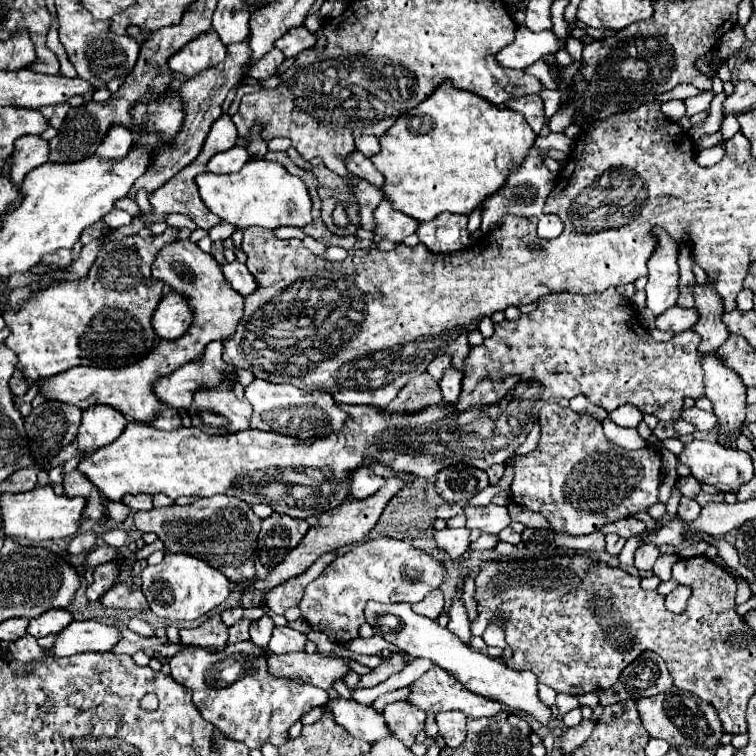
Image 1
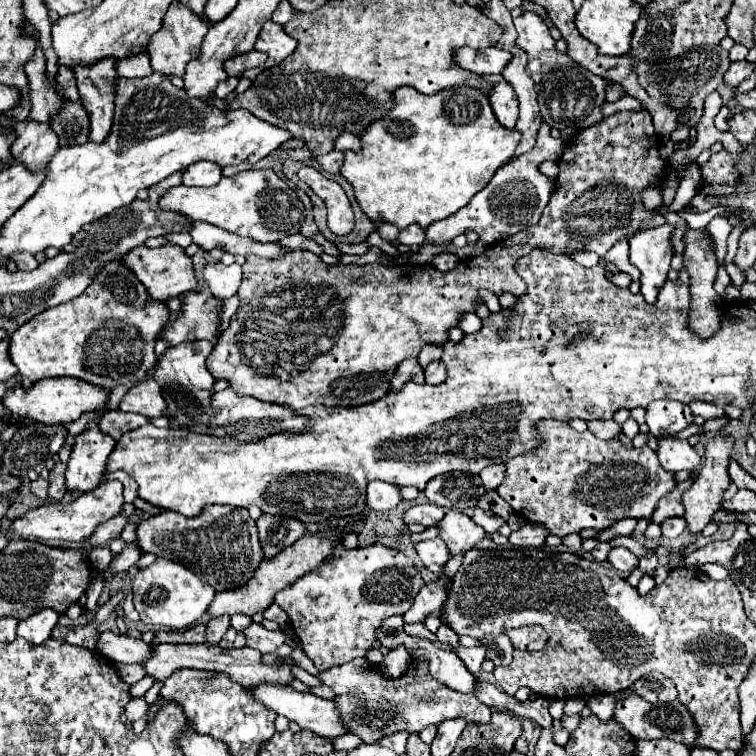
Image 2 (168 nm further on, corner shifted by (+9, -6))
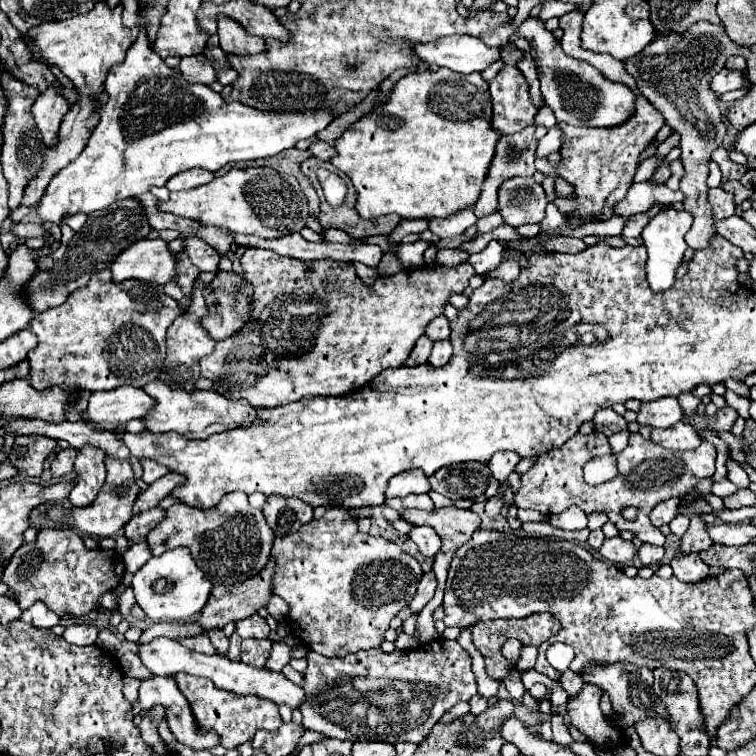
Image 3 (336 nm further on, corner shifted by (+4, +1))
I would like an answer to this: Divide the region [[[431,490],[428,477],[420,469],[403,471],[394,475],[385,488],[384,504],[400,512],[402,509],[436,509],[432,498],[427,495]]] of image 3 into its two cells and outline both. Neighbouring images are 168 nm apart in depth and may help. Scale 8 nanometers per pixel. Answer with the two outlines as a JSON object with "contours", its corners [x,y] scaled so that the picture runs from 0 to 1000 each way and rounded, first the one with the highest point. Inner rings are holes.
{"contours":[[[[556,620],[533,623],[521,628],[509,646],[509,660],[534,659],[544,653],[565,653],[570,648],[566,631]]],[[[544,653],[534,659],[512,660],[508,667],[529,677],[532,673],[556,673],[571,676],[577,673],[571,659],[565,653]]]]}

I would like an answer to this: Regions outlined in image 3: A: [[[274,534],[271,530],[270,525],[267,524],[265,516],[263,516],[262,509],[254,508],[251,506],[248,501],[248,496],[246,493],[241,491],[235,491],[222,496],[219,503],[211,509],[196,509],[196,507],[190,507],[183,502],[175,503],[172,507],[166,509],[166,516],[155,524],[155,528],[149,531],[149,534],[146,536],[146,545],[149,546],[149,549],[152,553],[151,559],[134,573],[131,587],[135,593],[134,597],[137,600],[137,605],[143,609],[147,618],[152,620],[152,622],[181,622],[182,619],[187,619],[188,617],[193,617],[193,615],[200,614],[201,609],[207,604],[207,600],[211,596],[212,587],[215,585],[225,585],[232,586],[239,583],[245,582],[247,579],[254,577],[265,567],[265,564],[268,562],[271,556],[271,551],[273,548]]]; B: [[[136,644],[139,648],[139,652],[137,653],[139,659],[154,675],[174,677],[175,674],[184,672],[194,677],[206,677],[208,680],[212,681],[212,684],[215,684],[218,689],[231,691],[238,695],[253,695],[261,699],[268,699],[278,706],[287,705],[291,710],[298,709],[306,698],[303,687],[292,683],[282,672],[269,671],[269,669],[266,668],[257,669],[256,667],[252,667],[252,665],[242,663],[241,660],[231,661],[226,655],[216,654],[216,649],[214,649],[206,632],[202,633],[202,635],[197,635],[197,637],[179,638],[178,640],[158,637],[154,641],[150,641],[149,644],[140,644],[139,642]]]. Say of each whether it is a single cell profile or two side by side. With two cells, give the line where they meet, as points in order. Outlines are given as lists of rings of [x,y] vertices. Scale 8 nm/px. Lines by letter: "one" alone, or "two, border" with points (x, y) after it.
A: two, border (152, 556), (156, 556), (171, 548), (183, 546), (190, 552), (194, 562), (214, 585)
B: two, border (177, 642), (195, 651), (216, 654)

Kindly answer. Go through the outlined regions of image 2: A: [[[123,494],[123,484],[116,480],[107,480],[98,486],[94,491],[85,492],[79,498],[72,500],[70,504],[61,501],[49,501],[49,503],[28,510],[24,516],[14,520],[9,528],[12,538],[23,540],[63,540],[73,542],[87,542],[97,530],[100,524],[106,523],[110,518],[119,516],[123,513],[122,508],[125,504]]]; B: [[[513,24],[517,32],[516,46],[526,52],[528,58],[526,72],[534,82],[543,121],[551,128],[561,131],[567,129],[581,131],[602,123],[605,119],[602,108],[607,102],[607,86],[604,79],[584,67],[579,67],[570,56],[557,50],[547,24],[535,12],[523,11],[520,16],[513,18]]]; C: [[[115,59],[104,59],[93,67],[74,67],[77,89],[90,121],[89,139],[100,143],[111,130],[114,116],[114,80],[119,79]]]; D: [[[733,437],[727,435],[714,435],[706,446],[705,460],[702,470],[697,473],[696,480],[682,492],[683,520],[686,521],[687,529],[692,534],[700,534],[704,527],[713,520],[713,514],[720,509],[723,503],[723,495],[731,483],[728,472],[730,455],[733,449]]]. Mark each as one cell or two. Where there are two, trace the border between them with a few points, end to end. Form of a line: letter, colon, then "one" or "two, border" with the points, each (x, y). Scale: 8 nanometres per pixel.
A: one
B: one
C: one
D: one

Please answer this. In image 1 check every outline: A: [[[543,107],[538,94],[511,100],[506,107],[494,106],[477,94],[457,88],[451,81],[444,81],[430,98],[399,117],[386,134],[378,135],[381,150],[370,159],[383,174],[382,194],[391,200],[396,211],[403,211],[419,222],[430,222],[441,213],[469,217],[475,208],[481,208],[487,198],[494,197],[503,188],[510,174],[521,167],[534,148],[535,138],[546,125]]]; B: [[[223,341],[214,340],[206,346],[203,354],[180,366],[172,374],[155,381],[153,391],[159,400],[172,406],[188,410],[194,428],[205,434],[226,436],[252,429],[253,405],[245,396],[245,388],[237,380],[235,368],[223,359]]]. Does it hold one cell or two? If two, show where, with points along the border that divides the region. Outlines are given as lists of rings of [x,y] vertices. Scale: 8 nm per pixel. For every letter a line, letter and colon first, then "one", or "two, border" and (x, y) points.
A: two, border (506, 107), (518, 111), (528, 125), (538, 134)
B: two, border (238, 383), (231, 388), (221, 386), (218, 389), (201, 389), (192, 398), (188, 409)

